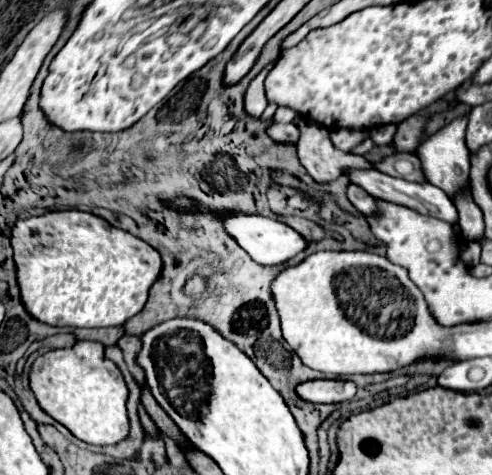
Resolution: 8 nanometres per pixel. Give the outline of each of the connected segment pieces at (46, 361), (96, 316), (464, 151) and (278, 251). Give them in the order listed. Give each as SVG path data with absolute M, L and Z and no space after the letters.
M77 341L73 347L55 349L39 355L29 373L29 385L41 409L55 421L65 425L77 439L91 445L115 445L129 435L129 419L125 409L127 385L117 365L103 355L103 349L105 347L95 341Z
M75 209L17 221L11 245L25 309L55 327L123 325L143 309L147 291L161 273L161 257L151 245Z
M467 117L455 119L447 127L443 127L439 133L431 135L425 143L419 145L415 155L421 161L421 169L425 175L427 183L433 183L435 187L441 187L441 191L449 193L449 199L453 195L461 195L465 187L469 187L469 149L465 145L465 127L467 127Z
M227 211L227 213L219 213L219 219L221 219L227 235L233 237L237 241L237 245L241 249L245 249L251 255L251 259L261 263L261 265L285 263L307 247L307 241L297 231L293 231L285 223L269 219L269 217L249 215L249 213L243 213L243 211Z

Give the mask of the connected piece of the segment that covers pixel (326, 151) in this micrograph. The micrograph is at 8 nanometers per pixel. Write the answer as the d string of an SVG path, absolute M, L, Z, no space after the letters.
M297 119L297 127L301 131L295 143L297 155L315 181L333 181L347 169L375 169L365 157L335 149L331 133L325 127L317 127L309 119Z

